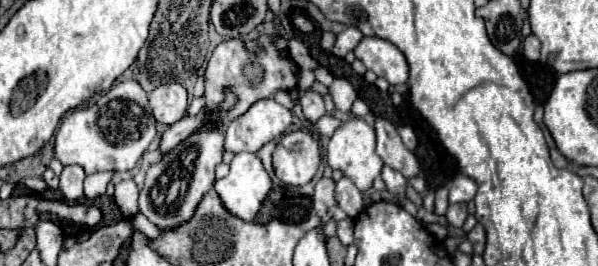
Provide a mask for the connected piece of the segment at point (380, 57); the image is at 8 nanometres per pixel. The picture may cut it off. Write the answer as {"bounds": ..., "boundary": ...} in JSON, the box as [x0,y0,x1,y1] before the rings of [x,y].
{"bounds":[354,38,408,84],"boundary":[[[362,38],[354,48],[358,60],[376,76],[386,78],[390,84],[404,84],[408,80],[408,62],[404,54],[388,40]]]}

